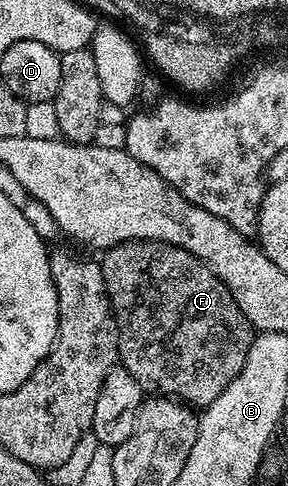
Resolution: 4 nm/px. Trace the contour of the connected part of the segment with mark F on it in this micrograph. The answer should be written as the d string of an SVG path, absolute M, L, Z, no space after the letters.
M141 240L109 246L102 255L101 265L103 279L107 285L107 295L111 301L111 311L115 314L115 323L119 333L119 362L133 376L133 380L137 380L144 391L150 392L152 395L178 398L180 402L185 402L192 408L206 408L209 404L213 404L213 400L217 400L217 396L221 396L221 392L225 392L225 388L229 388L229 384L237 376L237 372L241 372L241 368L245 364L245 356L249 356L253 337L251 321L245 316L245 312L241 312L241 308L237 308L237 300L233 300L229 288L225 288L223 281L201 259L168 242Z

